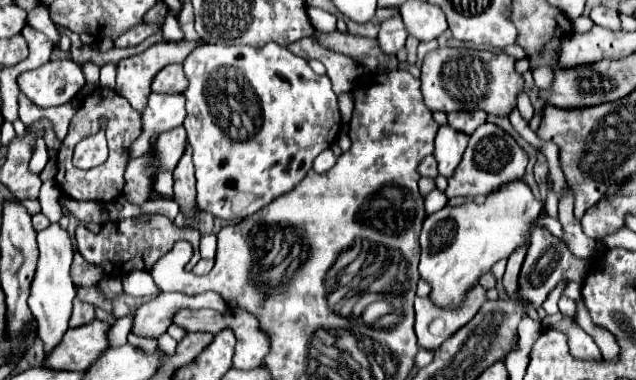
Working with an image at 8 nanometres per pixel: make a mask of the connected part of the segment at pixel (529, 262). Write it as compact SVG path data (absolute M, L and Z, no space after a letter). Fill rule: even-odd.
M533 229L531 231L531 245L525 257L525 263L521 267L521 277L519 277L519 285L521 285L521 297L525 297L527 301L531 301L529 305L533 305L533 309L539 309L541 303L547 299L549 291L557 287L559 281L569 279L569 281L577 281L579 285L583 283L587 271L589 271L589 261L577 259L561 239L553 237L549 231L545 229Z

